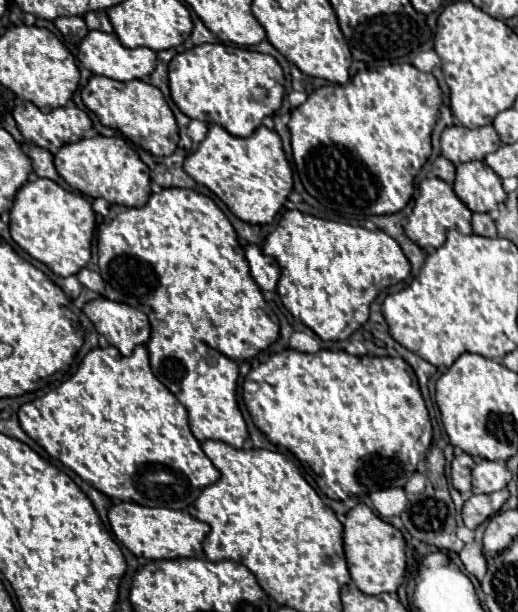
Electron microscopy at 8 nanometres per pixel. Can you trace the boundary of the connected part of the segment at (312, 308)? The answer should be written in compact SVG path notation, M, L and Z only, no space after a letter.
M286 211L276 229L270 231L262 243L262 253L276 259L280 267L278 295L284 307L310 327L322 341L342 341L348 339L356 329L360 329L370 315L370 303L378 291L404 281L410 275L410 263L404 257L400 245L384 231L368 231L364 227L352 227L348 223L318 219L300 211Z

